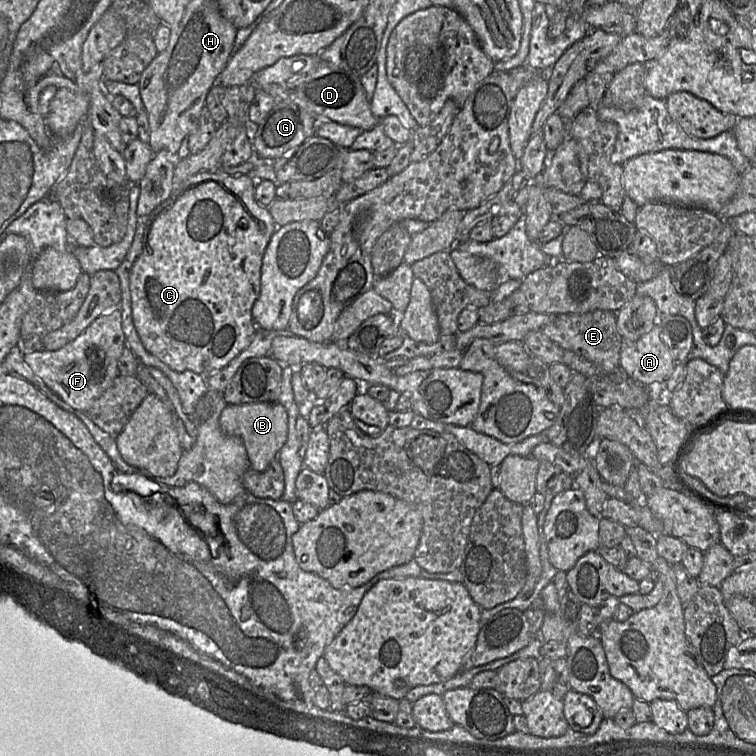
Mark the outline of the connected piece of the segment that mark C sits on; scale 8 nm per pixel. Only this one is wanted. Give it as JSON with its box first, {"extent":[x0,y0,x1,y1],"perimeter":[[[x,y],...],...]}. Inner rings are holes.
{"extent":[130,169,277,377],"perimeter":[[[218,169],[201,172],[191,176],[182,183],[174,194],[160,204],[146,218],[140,219],[138,224],[145,228],[143,251],[135,261],[130,272],[130,293],[132,317],[137,333],[145,349],[177,372],[194,371],[203,377],[222,370],[252,342],[257,326],[252,317],[252,307],[261,291],[262,259],[266,247],[276,231],[277,226],[267,207],[260,205],[255,199],[254,181],[248,175],[229,175]]]}

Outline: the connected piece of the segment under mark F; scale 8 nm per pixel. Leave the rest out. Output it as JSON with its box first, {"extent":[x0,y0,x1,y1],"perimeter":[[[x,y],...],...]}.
{"extent":[24,308,126,412],"perimeter":[[[119,308],[109,310],[97,317],[79,336],[64,347],[55,350],[41,350],[24,353],[24,361],[33,373],[58,397],[74,409],[86,412],[93,402],[99,398],[120,375],[118,361],[126,347],[126,339],[122,329],[122,316]]]}

